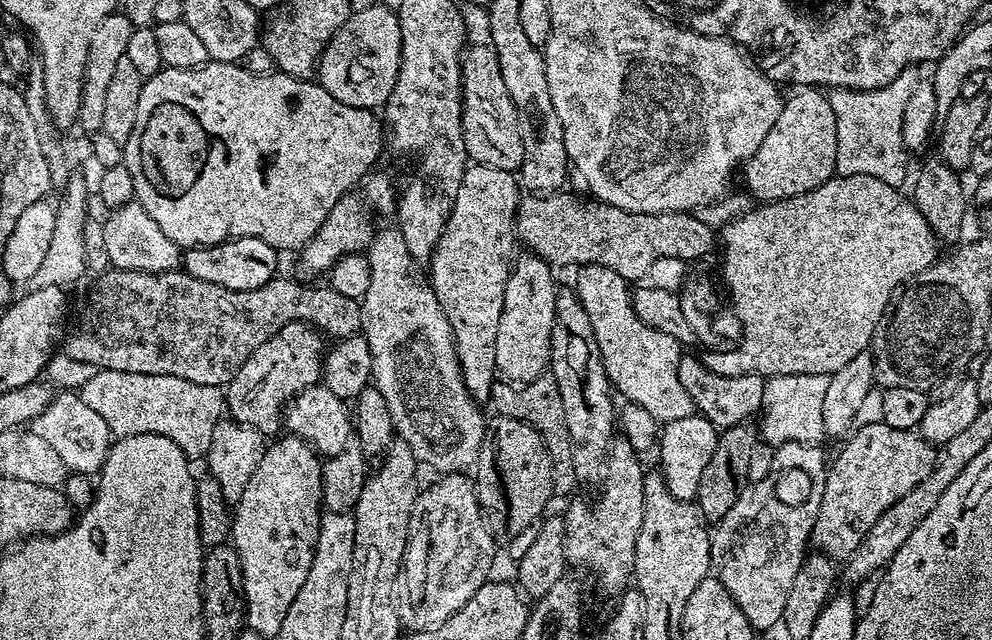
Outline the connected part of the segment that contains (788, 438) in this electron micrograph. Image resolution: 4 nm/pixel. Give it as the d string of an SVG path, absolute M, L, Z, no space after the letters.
M786 374L767 377L764 381L762 394L764 406L759 417L760 428L758 427L763 443L773 446L794 443L816 444L819 436L825 435L822 398L826 398L827 385L828 377L822 374Z

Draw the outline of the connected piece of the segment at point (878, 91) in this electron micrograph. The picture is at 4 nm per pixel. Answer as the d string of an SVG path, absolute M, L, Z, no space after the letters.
M915 67L902 70L898 78L869 92L837 88L828 96L838 130L836 171L842 176L862 174L893 186L903 185L908 176L910 153L902 142L902 114L918 79Z

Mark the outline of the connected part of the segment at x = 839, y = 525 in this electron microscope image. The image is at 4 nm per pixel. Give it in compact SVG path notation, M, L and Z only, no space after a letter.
M884 423L853 431L844 442L840 453L833 460L831 457L827 465L822 481L822 502L810 533L811 547L816 547L813 549L817 553L833 562L847 561L870 526L874 526L898 498L910 494L910 490L930 474L937 454L937 449L927 444L919 431L894 430L894 426Z

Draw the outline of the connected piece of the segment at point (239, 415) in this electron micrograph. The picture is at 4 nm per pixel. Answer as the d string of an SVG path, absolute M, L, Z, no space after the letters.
M292 321L285 324L276 333L269 336L268 340L249 354L241 366L233 374L226 385L226 412L238 424L245 424L256 429L261 434L272 432L282 424L282 409L287 401L301 392L303 388L311 388L321 377L322 348L320 352L321 337L314 328L307 324Z

